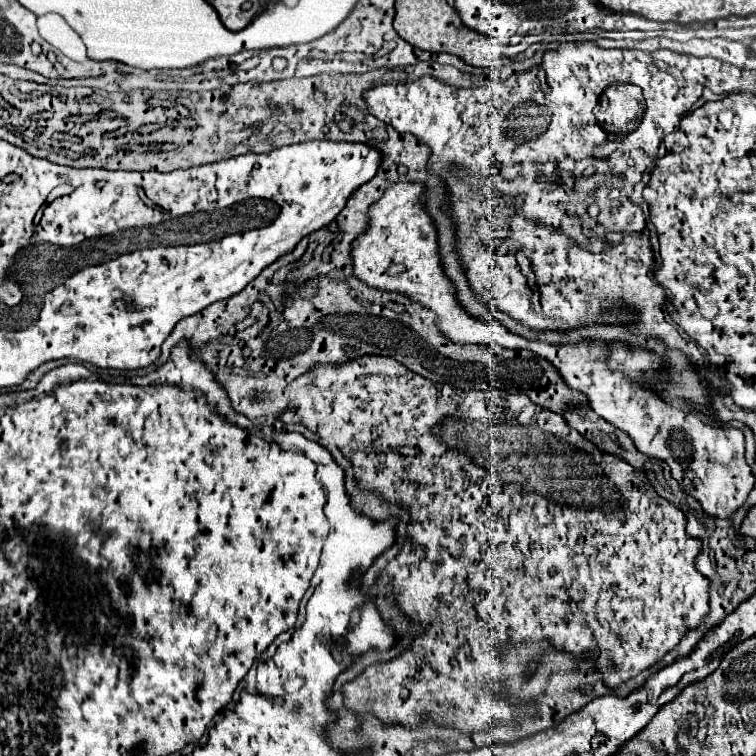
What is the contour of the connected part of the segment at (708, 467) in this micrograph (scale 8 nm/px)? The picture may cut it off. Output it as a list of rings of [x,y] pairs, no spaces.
[[[531,341],[519,343],[517,347],[527,347],[531,351],[535,351],[539,357],[547,359],[553,363],[553,367],[559,371],[561,379],[571,387],[571,389],[579,389],[583,391],[583,395],[587,395],[589,407],[603,419],[607,419],[607,423],[619,427],[621,431],[625,431],[635,447],[649,455],[649,457],[657,457],[661,461],[665,461],[671,467],[673,479],[679,481],[679,485],[683,487],[683,491],[687,495],[691,495],[693,499],[697,499],[703,507],[703,511],[707,511],[707,515],[713,517],[731,517],[745,501],[749,491],[755,485],[755,475],[751,471],[751,467],[745,463],[745,443],[743,443],[743,433],[739,429],[723,429],[723,427],[711,427],[705,425],[703,421],[695,419],[687,419],[687,413],[677,411],[669,405],[665,405],[663,401],[659,401],[655,397],[655,393],[639,383],[639,377],[645,373],[653,373],[657,367],[661,367],[661,361],[657,355],[651,355],[643,349],[625,349],[621,345],[605,345],[601,347],[599,343],[579,343],[579,345],[569,345],[569,347],[557,347],[557,345],[549,345],[539,341],[537,347],[529,347]]]

